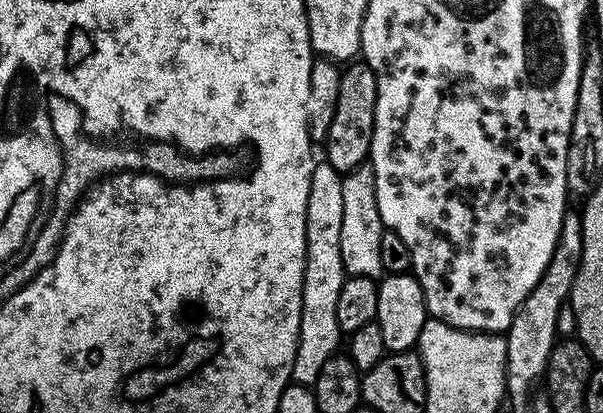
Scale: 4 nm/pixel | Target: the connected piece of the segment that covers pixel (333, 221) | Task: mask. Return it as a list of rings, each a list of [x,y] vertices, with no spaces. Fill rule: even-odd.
[[[326,162],[312,166],[310,198],[306,202],[306,262],[302,286],[302,318],[298,350],[292,363],[292,380],[297,384],[312,386],[322,366],[337,355],[342,344],[338,326],[338,294],[346,273],[342,266],[342,176]]]

